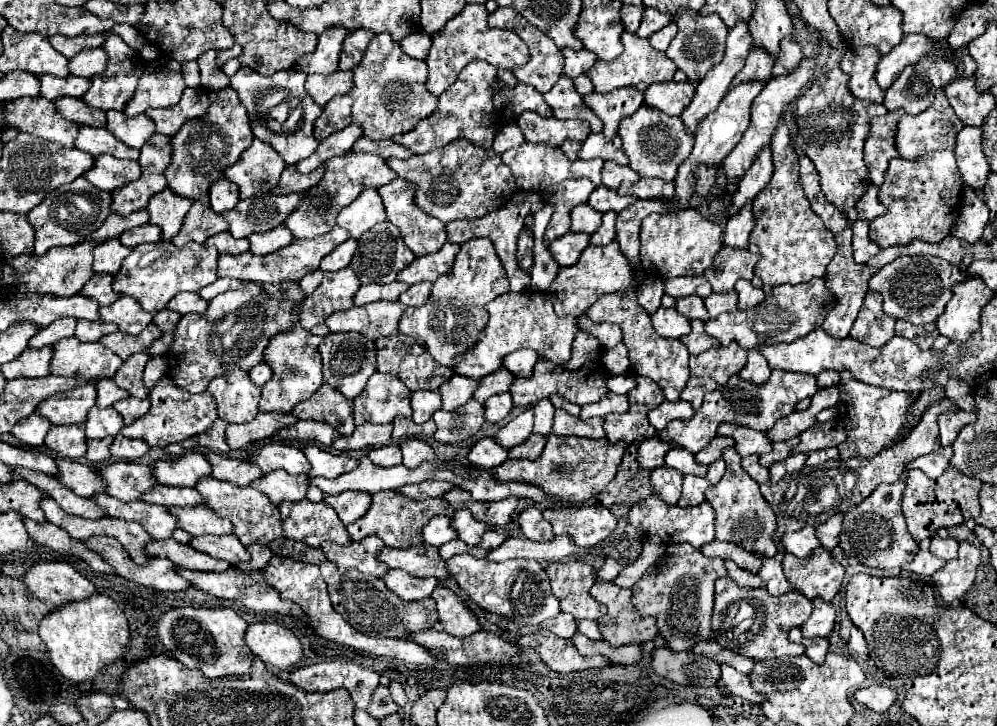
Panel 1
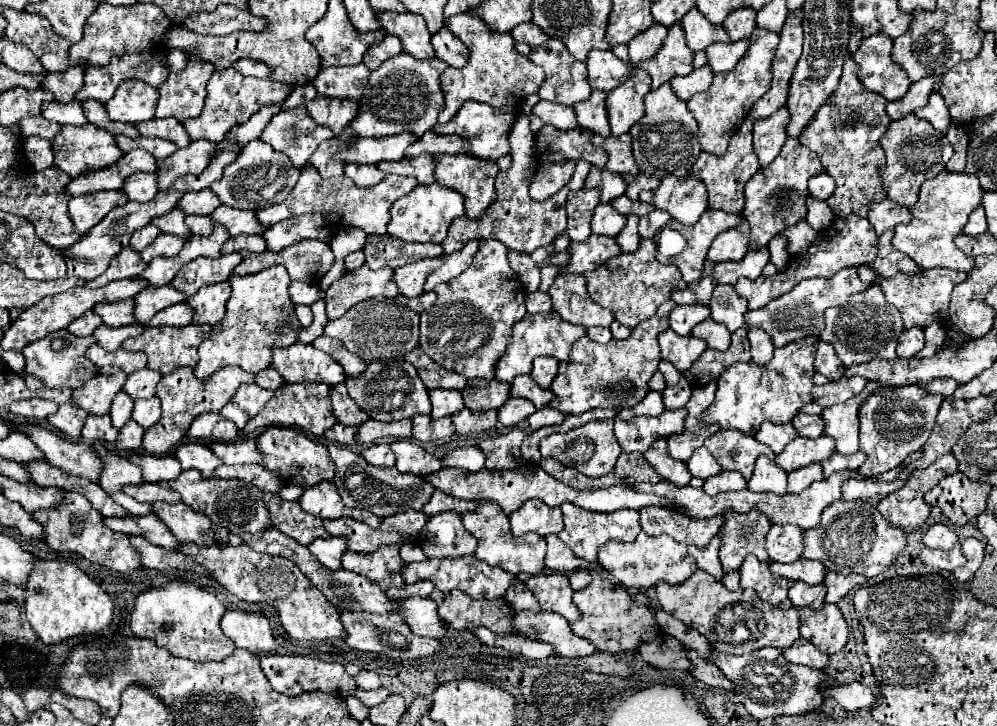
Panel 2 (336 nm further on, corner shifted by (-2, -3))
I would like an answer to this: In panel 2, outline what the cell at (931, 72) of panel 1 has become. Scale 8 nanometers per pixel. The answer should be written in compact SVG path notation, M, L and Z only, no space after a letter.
M922 78L920 82L914 82L904 98L900 98L896 102L888 102L888 106L886 106L888 116L892 120L898 120L898 118L914 112L916 108L924 106L928 102L932 88L934 88L934 78Z

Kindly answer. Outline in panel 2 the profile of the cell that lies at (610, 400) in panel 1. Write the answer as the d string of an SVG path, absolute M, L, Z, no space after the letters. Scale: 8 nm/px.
M648 392L646 394L646 398L640 402L640 404L636 404L634 408L624 408L624 410L620 410L620 418L624 418L624 420L630 420L630 418L634 418L634 416L660 416L662 412L664 412L666 408L664 408L664 402L662 402L662 394L660 392Z

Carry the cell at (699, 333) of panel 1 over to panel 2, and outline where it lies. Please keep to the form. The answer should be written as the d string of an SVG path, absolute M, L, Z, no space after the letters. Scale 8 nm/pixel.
M712 318L700 322L694 328L692 336L706 340L708 348L714 348L714 350L728 350L728 346L730 346L730 332L728 332L728 328L724 324L720 324L720 322L714 322Z

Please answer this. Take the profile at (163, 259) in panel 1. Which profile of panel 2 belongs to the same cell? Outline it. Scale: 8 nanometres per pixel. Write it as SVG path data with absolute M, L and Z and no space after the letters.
M238 252L220 256L216 260L212 258L196 258L188 262L172 280L172 286L176 286L186 296L196 294L204 284L216 284L230 278L234 266L242 260Z

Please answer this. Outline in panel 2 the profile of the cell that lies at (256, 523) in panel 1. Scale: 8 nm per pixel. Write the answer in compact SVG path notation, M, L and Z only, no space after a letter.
M184 470L174 480L160 480L158 482L164 488L176 490L182 496L182 502L192 506L198 512L204 512L214 524L224 526L232 534L244 534L244 532L262 532L270 528L268 510L262 502L262 492L256 490L256 486L240 480L218 480L218 478L202 478L198 470Z

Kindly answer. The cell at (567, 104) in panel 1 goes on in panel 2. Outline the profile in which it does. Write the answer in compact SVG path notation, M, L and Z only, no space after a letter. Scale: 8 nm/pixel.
M592 92L592 98L588 102L578 102L574 106L578 124L586 130L592 130L598 136L608 138L610 136L610 124L608 124L608 108L606 108L606 92Z

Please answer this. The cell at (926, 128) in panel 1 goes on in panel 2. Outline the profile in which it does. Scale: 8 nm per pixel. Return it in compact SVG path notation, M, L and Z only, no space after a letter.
M932 92L928 104L924 108L918 108L914 114L920 116L920 118L924 118L924 120L928 120L942 134L948 130L948 124L950 124L948 106L944 106L944 98L938 92Z

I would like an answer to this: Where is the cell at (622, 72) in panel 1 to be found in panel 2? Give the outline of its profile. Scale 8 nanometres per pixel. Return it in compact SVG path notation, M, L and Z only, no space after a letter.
M676 22L668 30L668 38L664 40L664 46L658 50L656 58L642 62L638 68L644 68L652 76L652 90L656 90L674 76L690 74L694 70L692 60L694 52L686 46L682 24Z

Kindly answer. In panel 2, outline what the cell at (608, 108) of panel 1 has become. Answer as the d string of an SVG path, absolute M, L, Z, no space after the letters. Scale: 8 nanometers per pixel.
M632 70L628 82L608 92L608 118L612 136L626 134L644 116L644 96L650 92L646 70Z

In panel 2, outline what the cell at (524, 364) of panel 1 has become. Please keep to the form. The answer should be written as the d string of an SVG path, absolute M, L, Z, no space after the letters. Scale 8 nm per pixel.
M540 356L540 358L536 358L534 370L530 376L538 382L540 388L550 388L556 374L558 374L558 360L548 358L548 356Z

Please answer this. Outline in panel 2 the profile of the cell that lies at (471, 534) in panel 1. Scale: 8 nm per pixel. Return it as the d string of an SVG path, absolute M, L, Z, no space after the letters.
M476 502L474 512L466 512L462 516L464 528L474 534L478 540L476 558L488 562L490 566L500 566L506 572L524 578L524 576L536 576L544 570L544 556L546 556L546 540L538 534L524 534L524 536L512 536L508 516L502 512L502 508L496 502Z

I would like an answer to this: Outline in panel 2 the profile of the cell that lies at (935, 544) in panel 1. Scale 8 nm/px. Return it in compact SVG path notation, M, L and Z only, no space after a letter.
M932 524L924 536L922 536L922 542L930 548L942 548L942 550L948 550L952 548L956 542L958 542L958 536L944 524Z

